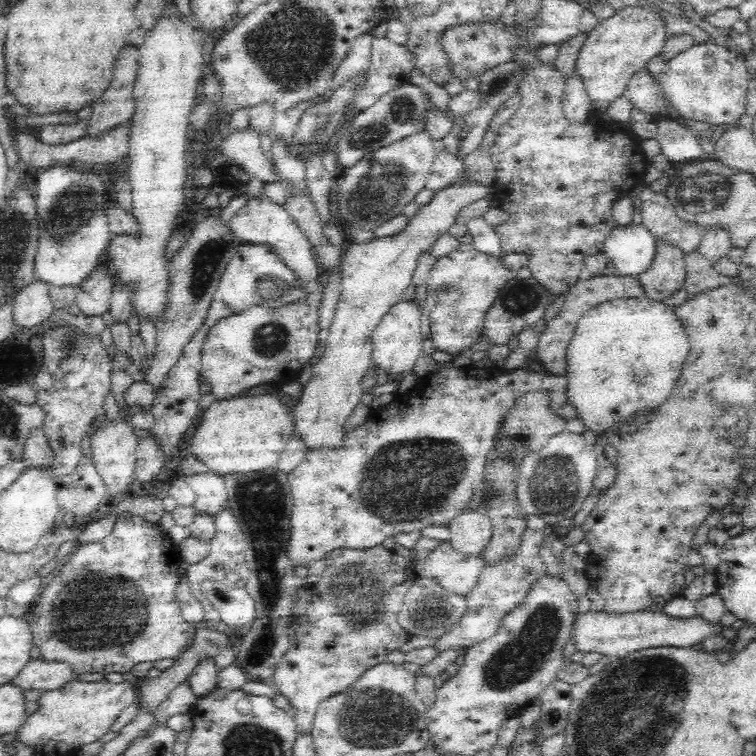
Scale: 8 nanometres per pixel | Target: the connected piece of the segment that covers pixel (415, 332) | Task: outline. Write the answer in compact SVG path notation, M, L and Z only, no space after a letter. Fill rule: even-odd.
M400 301L398 304L392 306L392 308L388 311L388 314L385 314L380 319L380 322L373 330L371 343L371 364L379 375L386 377L395 376L395 379L393 380L398 380L396 377L400 376L400 374L412 371L412 368L416 366L418 354L420 354L420 351L426 347L420 331L420 309L418 309L414 303L410 303L410 301Z

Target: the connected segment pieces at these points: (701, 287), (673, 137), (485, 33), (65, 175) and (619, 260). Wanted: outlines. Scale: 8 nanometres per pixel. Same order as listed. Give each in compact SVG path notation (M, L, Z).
M686 254L684 262L686 263L686 271L688 271L686 288L684 289L694 297L700 296L700 294L708 294L714 288L720 288L720 286L727 286L728 284L738 284L739 282L737 277L726 278L718 274L714 267L708 266L705 260L697 254Z
M666 119L658 123L657 140L661 146L661 152L671 162L684 162L706 157L700 147L696 132L672 120Z
M500 21L494 26L456 26L449 30L444 36L444 45L454 62L455 77L462 80L479 77L493 67L510 62L510 53L515 46L511 34L512 28L504 27Z
M64 166L46 168L36 180L36 196L33 197L38 228L36 254L33 262L33 277L48 288L63 289L68 286L80 287L86 278L97 269L101 254L112 233L107 219L103 216L103 207L109 193L98 173L78 173Z
M631 223L612 230L602 250L620 277L637 278L654 264L656 248L657 238L642 224Z

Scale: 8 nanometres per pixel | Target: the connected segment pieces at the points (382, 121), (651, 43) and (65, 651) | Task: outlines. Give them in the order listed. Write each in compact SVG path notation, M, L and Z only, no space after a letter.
M406 83L387 92L371 107L350 118L342 129L336 154L339 167L351 165L373 150L390 146L409 136L422 134L428 126L428 116L436 110L436 102L416 84Z
M644 2L642 6L624 8L614 16L600 20L582 42L571 73L580 79L586 89L594 113L602 113L609 104L623 95L631 77L646 67L667 36L662 20L656 12L645 7Z
M123 512L105 538L79 543L76 552L68 555L68 561L62 563L45 582L36 602L32 632L33 644L40 648L40 658L67 662L78 672L126 674L142 662L176 659L191 645L203 625L190 622L182 615L183 608L176 599L182 560L179 548L166 533L156 529L142 516Z

